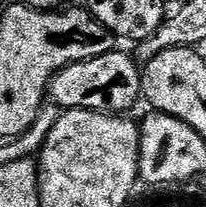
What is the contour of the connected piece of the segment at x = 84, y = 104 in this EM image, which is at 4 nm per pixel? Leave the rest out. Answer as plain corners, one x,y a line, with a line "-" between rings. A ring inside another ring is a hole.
115,50
100,58
69,64
51,80
48,96
62,110
83,108
107,114
126,114
142,96
142,68
128,53

